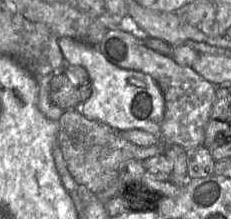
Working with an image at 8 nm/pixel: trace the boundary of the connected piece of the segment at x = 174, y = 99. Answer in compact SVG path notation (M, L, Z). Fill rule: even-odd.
M129 26L111 28L96 47L112 64L141 71L156 81L165 101L161 125L161 139L165 143L180 145L185 150L203 145L215 98L214 84L201 77L192 67L177 64L171 55L163 55L147 47L142 35Z

